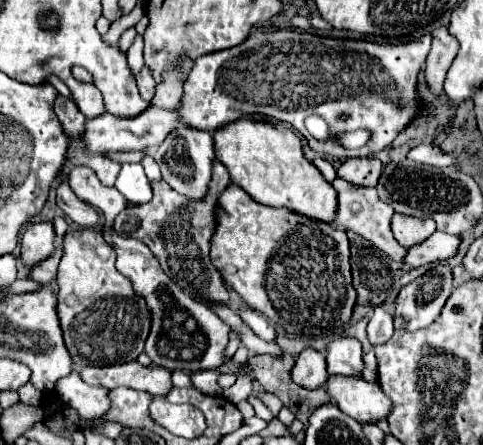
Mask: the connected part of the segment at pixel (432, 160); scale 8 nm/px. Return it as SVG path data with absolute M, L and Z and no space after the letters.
M433 145L413 147L413 149L407 153L407 157L413 161L417 161L417 163L435 165L435 167L451 167L451 165L455 163L449 155L445 155L439 147Z

